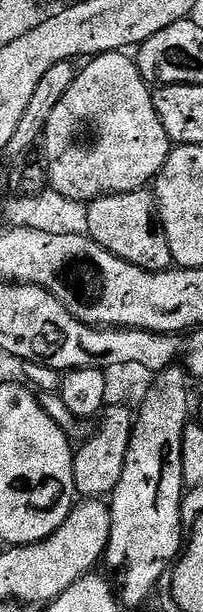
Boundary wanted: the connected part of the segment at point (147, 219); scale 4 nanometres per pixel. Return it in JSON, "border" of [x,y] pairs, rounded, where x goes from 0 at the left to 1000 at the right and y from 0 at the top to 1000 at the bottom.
{"border":[[[749,310],[631,312],[601,319],[517,319],[433,333],[433,386],[567,420],[626,425],[724,443],[828,441],[847,435],[842,407],[793,371],[773,322]]]}

